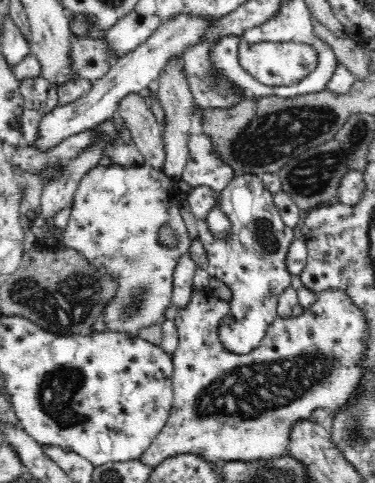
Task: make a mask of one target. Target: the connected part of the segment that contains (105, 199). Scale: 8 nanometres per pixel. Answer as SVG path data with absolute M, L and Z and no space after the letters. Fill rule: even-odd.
M110 164L107 167L97 166L94 167L89 173L86 173L86 176L82 177L82 180L78 183L78 188L73 197L73 203L71 204L71 214L70 219L68 220L67 226L62 229L62 246L66 246L67 248L72 248L76 250L80 254L80 256L86 258L86 262L88 264L94 266L98 272L102 273L104 276L108 276L108 278L112 278L112 280L116 280L116 293L114 293L114 297L106 303L106 307L103 309L102 322L104 322L106 332L118 332L124 333L126 336L130 336L133 338L138 338L138 334L140 333L140 329L143 327L150 327L152 325L156 325L159 323L159 320L162 317L165 317L166 320L166 311L168 307L170 307L172 290L173 286L173 277L174 268L178 263L178 259L184 255L187 251L189 251L191 246L191 238L188 232L186 231L186 224L182 219L182 215L180 214L180 204L181 204L181 196L179 185L173 181L170 177L167 177L163 171L158 171L154 167L150 166L135 166L132 168L126 168L116 164ZM162 226L168 226L175 235L176 244L172 246L167 246L165 244L160 243L159 240L159 231Z

